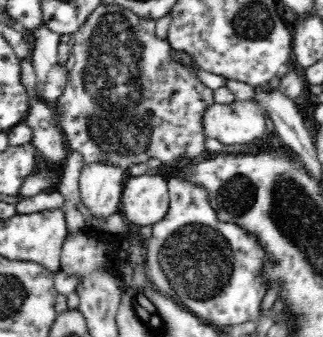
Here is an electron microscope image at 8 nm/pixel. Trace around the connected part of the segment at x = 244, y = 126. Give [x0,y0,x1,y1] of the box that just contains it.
[202,100,266,145]

